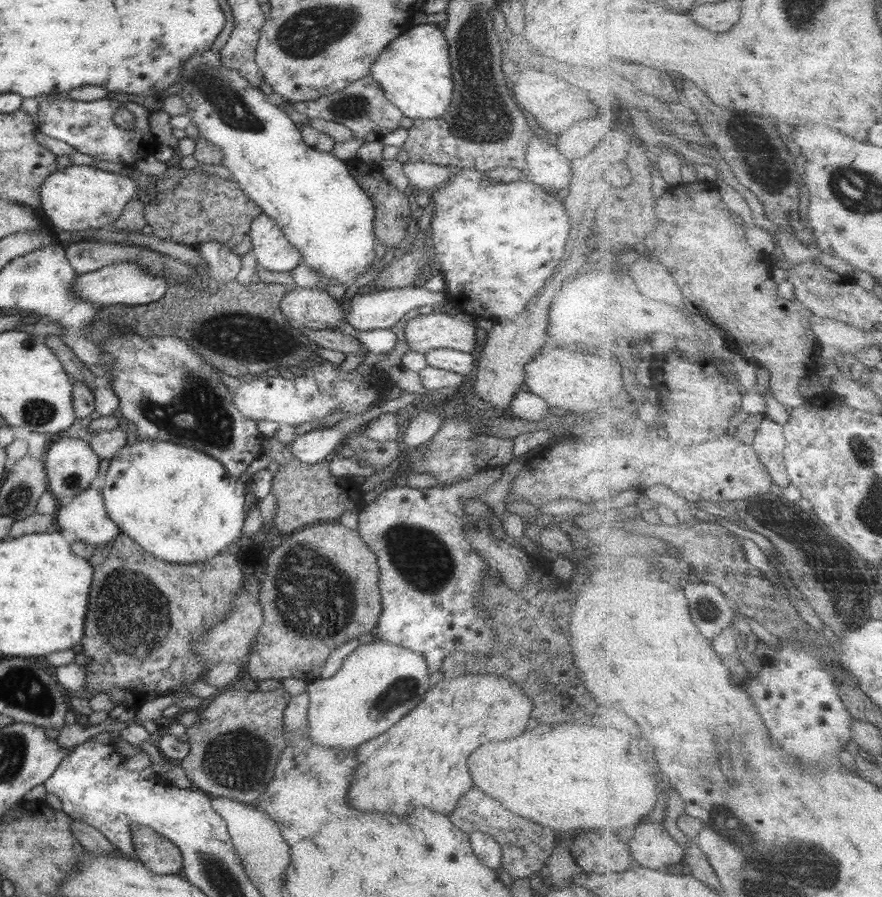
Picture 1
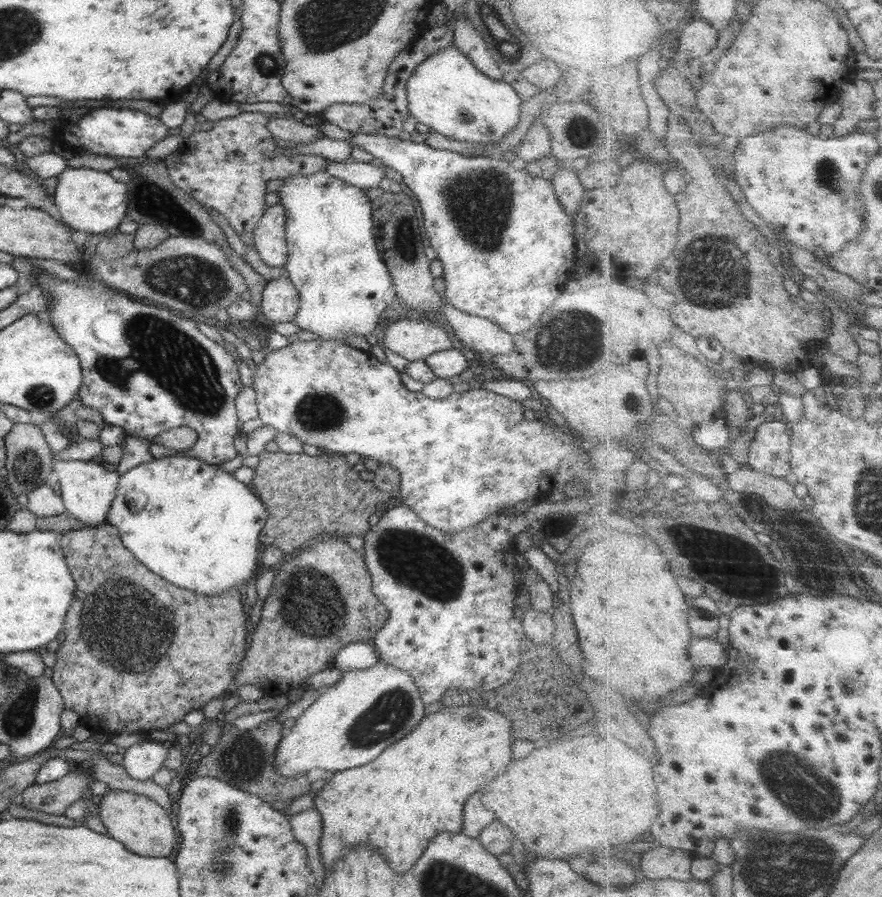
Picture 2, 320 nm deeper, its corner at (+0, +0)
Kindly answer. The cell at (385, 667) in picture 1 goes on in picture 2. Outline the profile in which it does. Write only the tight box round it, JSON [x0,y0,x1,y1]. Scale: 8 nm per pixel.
[273,661,423,778]

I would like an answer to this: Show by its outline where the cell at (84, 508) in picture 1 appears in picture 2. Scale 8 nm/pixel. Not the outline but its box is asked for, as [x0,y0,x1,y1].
[51,460,120,527]

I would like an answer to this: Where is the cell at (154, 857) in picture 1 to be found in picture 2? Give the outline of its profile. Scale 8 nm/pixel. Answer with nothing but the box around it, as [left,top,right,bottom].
[97,790,175,857]

